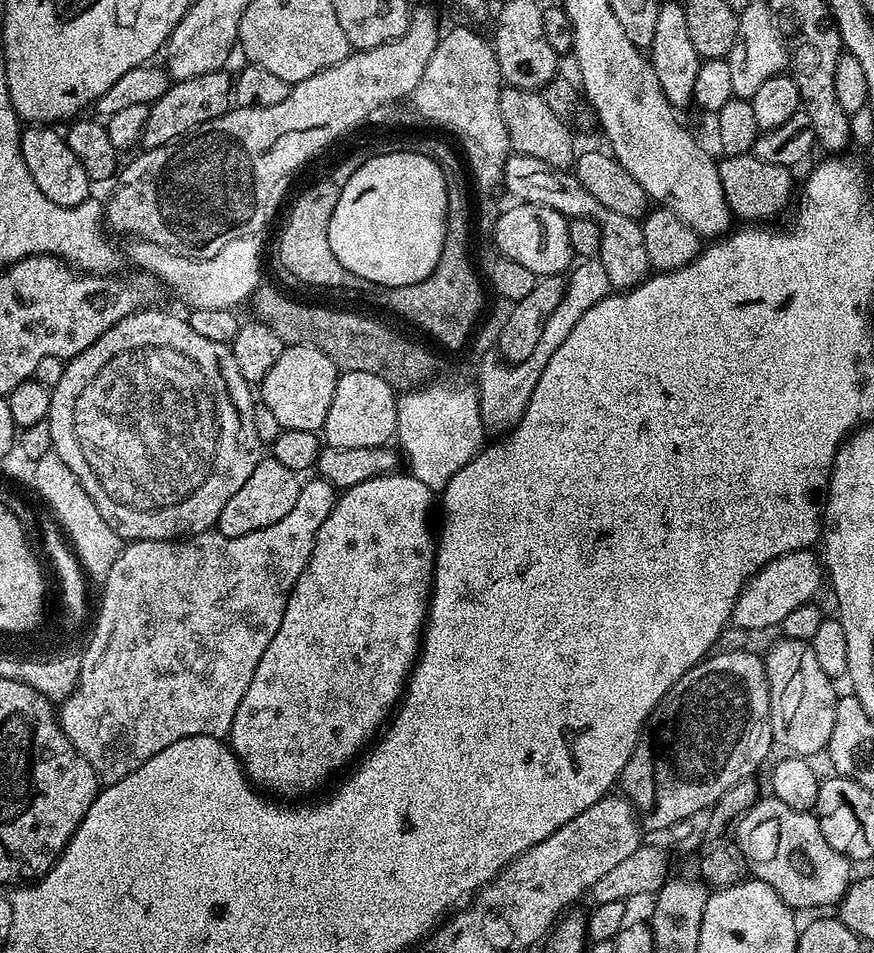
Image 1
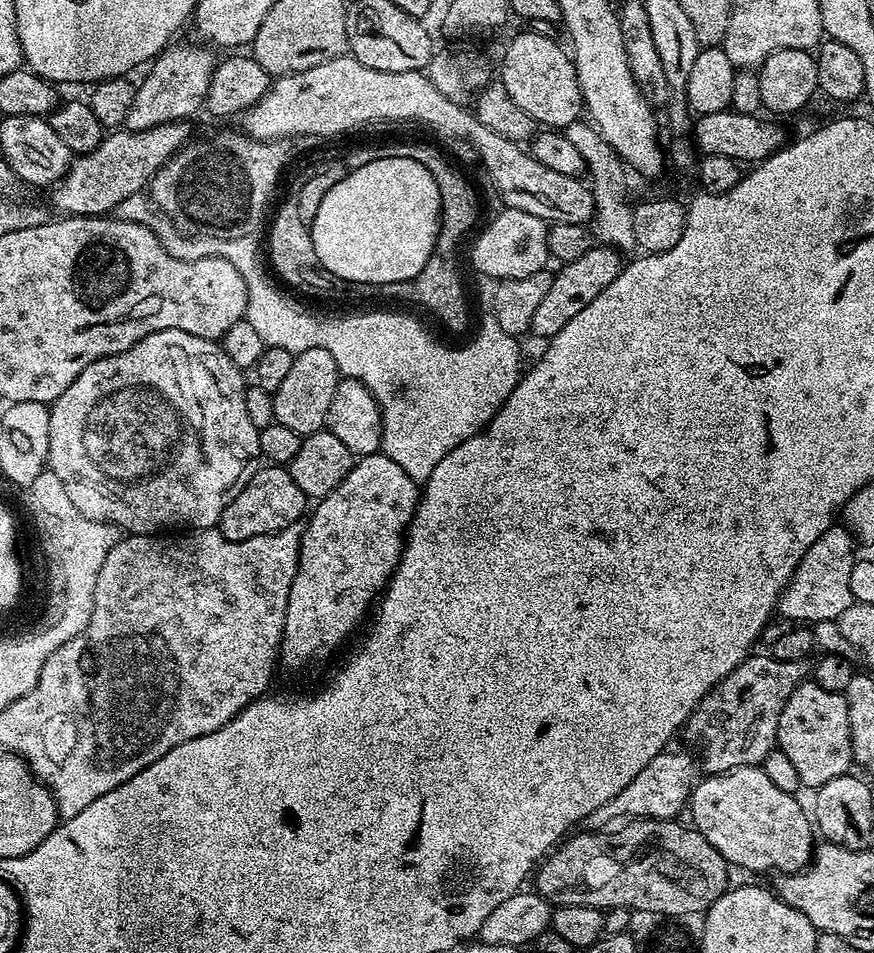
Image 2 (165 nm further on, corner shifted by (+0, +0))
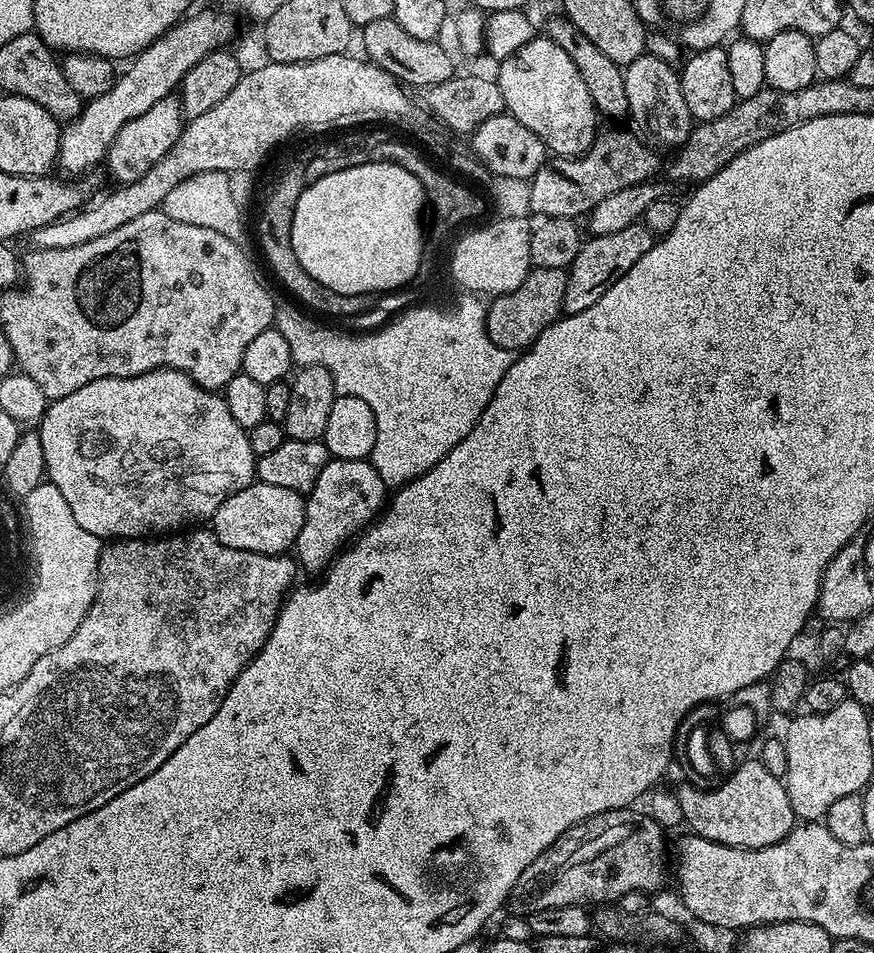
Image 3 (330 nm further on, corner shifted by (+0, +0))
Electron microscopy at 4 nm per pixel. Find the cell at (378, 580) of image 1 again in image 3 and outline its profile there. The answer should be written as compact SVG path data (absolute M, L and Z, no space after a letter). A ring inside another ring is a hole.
M329 459L306 496L304 525L294 545L294 552L300 555L299 563L304 563L308 568L323 569L337 555L341 545L357 530L363 529L385 507L384 491L384 479L367 459Z

